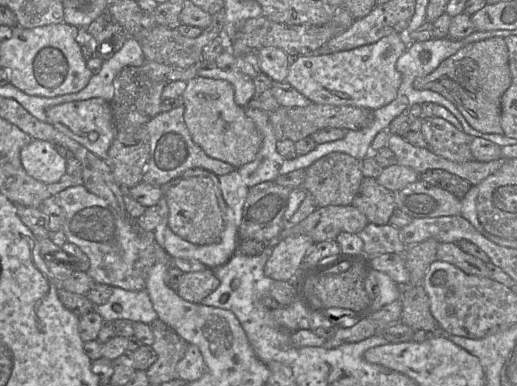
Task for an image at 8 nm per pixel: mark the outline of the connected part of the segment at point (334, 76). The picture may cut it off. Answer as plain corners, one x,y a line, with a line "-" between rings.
393,33
373,44
348,51
299,55
291,59
285,81
311,103
354,106
374,111
397,97
402,76
396,63
408,46
409,39
405,35

